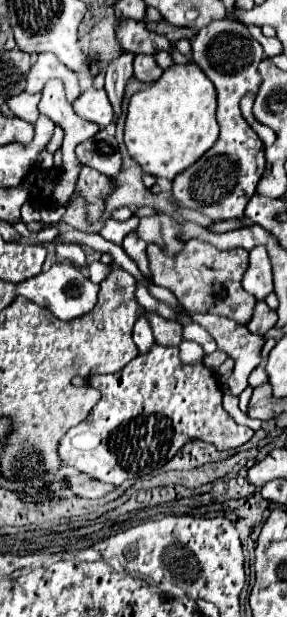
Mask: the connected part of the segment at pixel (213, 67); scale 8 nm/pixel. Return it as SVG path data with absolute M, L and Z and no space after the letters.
M217 20L201 28L193 40L193 62L207 74L217 90L217 122L221 134L209 152L193 166L185 168L173 180L173 198L185 206L199 210L211 220L229 220L243 214L249 198L255 194L257 182L265 172L265 148L255 130L245 122L239 102L245 94L257 94L261 74L257 70L263 60L261 44L249 34L247 26L233 20Z

